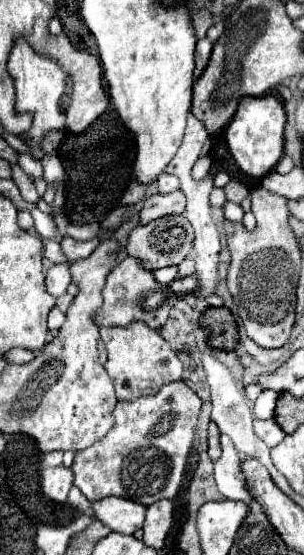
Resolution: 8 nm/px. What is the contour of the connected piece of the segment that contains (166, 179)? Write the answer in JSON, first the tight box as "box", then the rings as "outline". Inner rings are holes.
{"box":[158,174,180,194],"outline":[[[162,174],[160,178],[158,178],[158,192],[160,194],[168,194],[168,192],[172,192],[172,190],[178,190],[178,186],[180,186],[180,180],[174,176],[174,174]]]}

